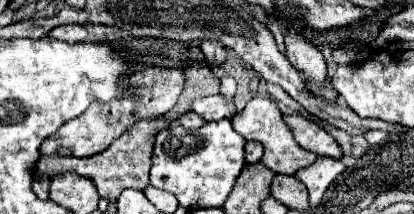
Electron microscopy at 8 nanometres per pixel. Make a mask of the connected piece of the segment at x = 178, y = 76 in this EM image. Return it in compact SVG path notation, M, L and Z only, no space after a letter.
M142 66L128 76L120 78L120 86L134 86L134 96L124 96L108 104L90 104L78 118L68 120L52 138L46 138L40 152L42 156L94 156L112 144L116 136L122 136L132 124L144 118L154 118L170 112L184 88L184 72L178 68Z

